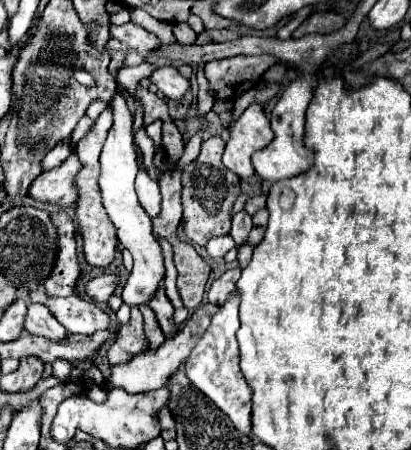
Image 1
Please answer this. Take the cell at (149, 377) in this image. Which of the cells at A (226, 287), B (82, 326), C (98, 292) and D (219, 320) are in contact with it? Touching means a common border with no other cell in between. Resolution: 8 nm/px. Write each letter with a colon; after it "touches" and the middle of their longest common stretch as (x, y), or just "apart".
A: touches (212, 303)
B: apart
C: apart
D: touches (201, 335)

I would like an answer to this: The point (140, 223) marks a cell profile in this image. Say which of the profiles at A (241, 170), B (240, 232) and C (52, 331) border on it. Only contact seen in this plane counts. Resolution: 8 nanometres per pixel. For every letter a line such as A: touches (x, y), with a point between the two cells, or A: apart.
A: apart
B: apart
C: apart

